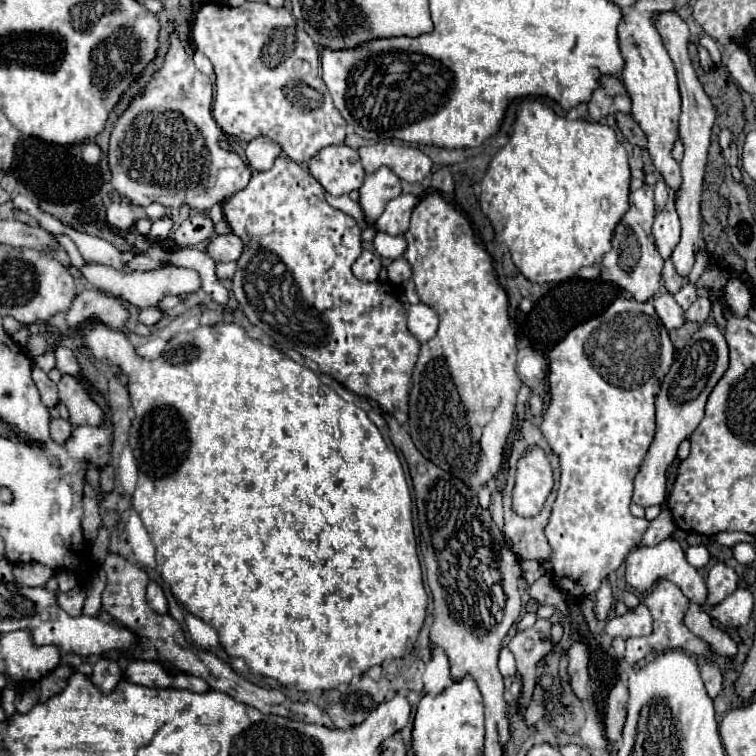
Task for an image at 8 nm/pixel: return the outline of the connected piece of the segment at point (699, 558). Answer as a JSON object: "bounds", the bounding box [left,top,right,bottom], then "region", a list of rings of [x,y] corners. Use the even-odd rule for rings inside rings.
{"bounds":[686,544,710,568],"region":[[[698,544],[698,546],[688,546],[686,548],[686,560],[696,566],[696,568],[702,568],[708,564],[710,560],[710,550],[704,546],[704,544]]]}

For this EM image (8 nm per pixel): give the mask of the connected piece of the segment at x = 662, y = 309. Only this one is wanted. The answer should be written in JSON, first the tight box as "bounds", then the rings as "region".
{"bounds":[652,292,686,330],"region":[[[666,292],[666,294],[654,296],[652,302],[654,302],[654,308],[656,308],[660,320],[664,322],[664,326],[666,326],[668,330],[680,328],[680,326],[686,322],[686,318],[684,318],[684,310],[678,306],[678,302],[674,300],[672,294]]]}

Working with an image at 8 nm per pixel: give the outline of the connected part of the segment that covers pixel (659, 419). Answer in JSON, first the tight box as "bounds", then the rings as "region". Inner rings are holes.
{"bounds":[632,324,728,508],"region":[[[706,324],[696,334],[692,334],[686,348],[676,354],[676,362],[662,380],[662,390],[656,398],[656,438],[634,480],[632,502],[640,504],[642,508],[664,502],[666,468],[676,458],[680,442],[684,438],[690,438],[700,420],[704,418],[706,400],[726,370],[728,370],[728,344],[724,332],[716,324]]]}

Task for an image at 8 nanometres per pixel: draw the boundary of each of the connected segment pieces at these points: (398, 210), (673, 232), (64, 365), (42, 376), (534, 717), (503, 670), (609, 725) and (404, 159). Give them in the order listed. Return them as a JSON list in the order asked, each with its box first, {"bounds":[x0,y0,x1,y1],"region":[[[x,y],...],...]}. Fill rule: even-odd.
[{"bounds":[376,194,418,236],"region":[[[400,194],[398,198],[390,200],[384,214],[376,222],[376,230],[390,236],[404,234],[408,230],[410,214],[416,204],[418,204],[418,198],[414,194]]]},{"bounds":[652,210,680,260],"region":[[[662,210],[654,218],[652,226],[652,236],[656,240],[656,248],[664,260],[670,258],[672,250],[676,248],[680,240],[680,218],[674,210]]]},{"bounds":[56,348,82,374],"region":[[[56,348],[56,368],[62,374],[82,374],[74,352],[68,348]]]},{"bounds":[32,368,58,408],"region":[[[34,368],[32,370],[32,378],[40,390],[40,396],[42,396],[42,402],[50,408],[50,406],[56,406],[58,404],[58,390],[56,390],[56,384],[48,378],[46,372],[42,372],[40,368]]]},{"bounds":[524,686,544,728],"region":[[[540,686],[534,688],[534,696],[532,696],[532,702],[528,704],[526,708],[526,714],[524,714],[524,722],[528,728],[532,726],[538,726],[540,720],[542,720],[542,714],[544,714],[544,692]]]},{"bounds":[498,648,516,678],"region":[[[502,648],[502,650],[500,650],[498,668],[500,668],[500,674],[502,674],[504,678],[516,674],[516,662],[514,662],[514,656],[512,656],[512,652],[510,652],[508,648]]]},{"bounds":[604,680,628,744],"region":[[[622,680],[616,682],[608,696],[608,706],[606,706],[606,718],[604,718],[604,728],[608,740],[614,744],[622,736],[622,728],[626,722],[626,702],[628,702],[628,688]]]},{"bounds":[358,142,432,182],"region":[[[378,142],[370,146],[362,146],[358,152],[366,174],[372,174],[374,170],[386,166],[400,180],[422,182],[424,176],[432,170],[432,160],[416,146]]]}]

